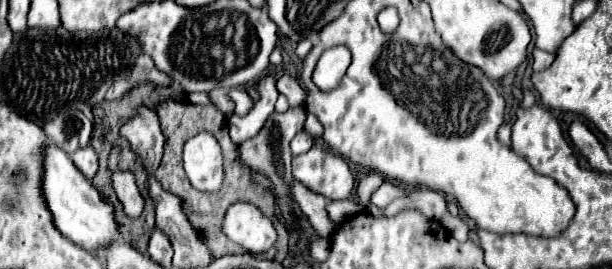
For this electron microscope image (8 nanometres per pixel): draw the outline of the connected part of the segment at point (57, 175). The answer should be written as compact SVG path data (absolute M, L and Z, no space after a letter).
M49 144L43 150L41 192L43 192L47 210L53 216L55 228L65 238L79 244L81 248L95 252L95 248L109 244L117 236L117 224L113 220L113 206L93 188L91 180L85 180L85 176L81 176L81 172L67 158L67 154L55 144Z

